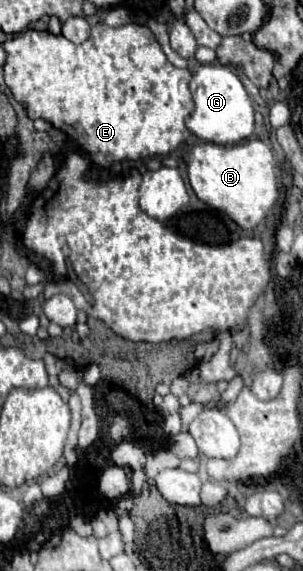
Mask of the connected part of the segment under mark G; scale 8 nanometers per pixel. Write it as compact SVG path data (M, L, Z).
M203 64L193 74L189 82L189 90L193 94L195 110L185 120L191 134L205 142L213 144L235 144L253 134L253 108L247 90L243 88L239 76L229 66L221 64Z

